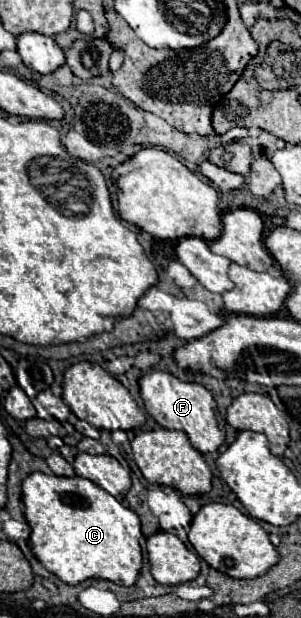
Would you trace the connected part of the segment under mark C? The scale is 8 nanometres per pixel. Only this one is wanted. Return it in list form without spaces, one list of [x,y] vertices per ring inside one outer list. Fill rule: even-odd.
[[[32,472],[22,482],[22,502],[24,502],[24,518],[32,530],[30,534],[32,552],[48,572],[52,572],[62,582],[72,586],[90,578],[104,578],[120,586],[134,586],[142,568],[140,520],[130,508],[120,504],[112,494],[80,476],[62,478],[54,474]]]

